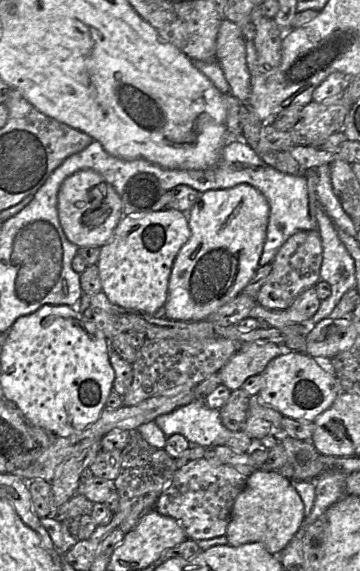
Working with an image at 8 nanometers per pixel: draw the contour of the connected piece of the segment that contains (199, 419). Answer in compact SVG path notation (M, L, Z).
M193 401L154 421L166 437L183 435L189 442L212 448L226 445L233 435L221 422L219 410L208 408L204 401Z

